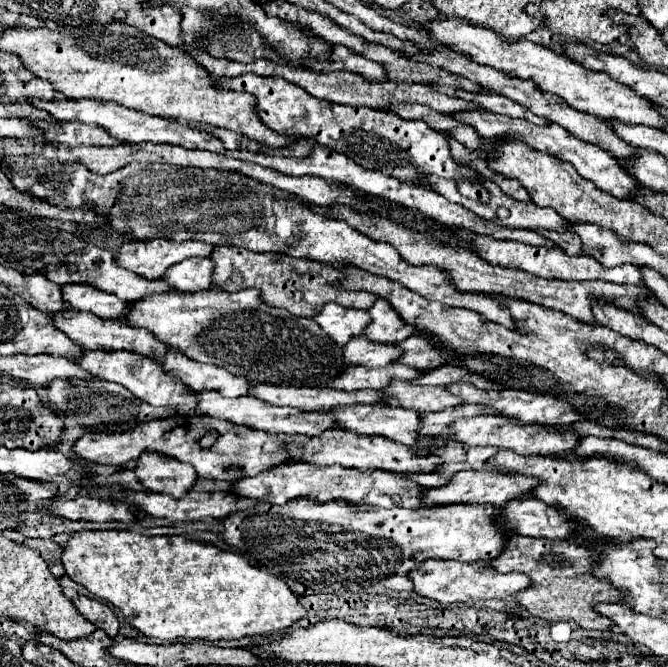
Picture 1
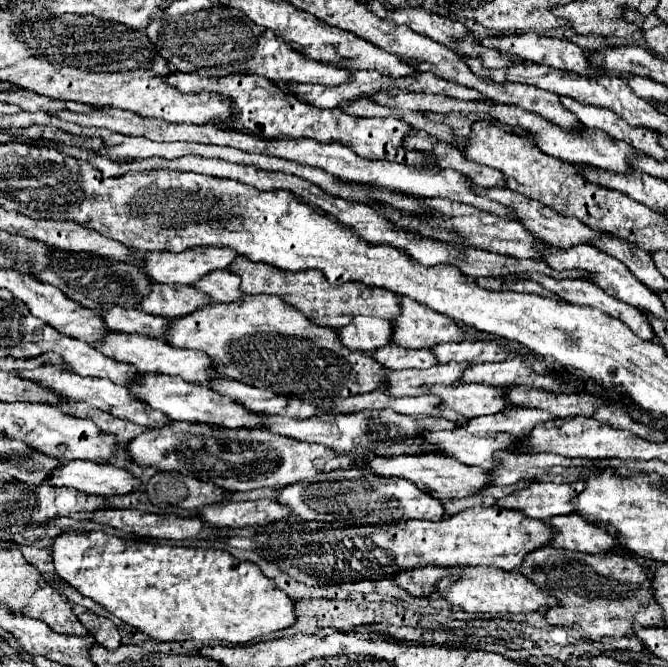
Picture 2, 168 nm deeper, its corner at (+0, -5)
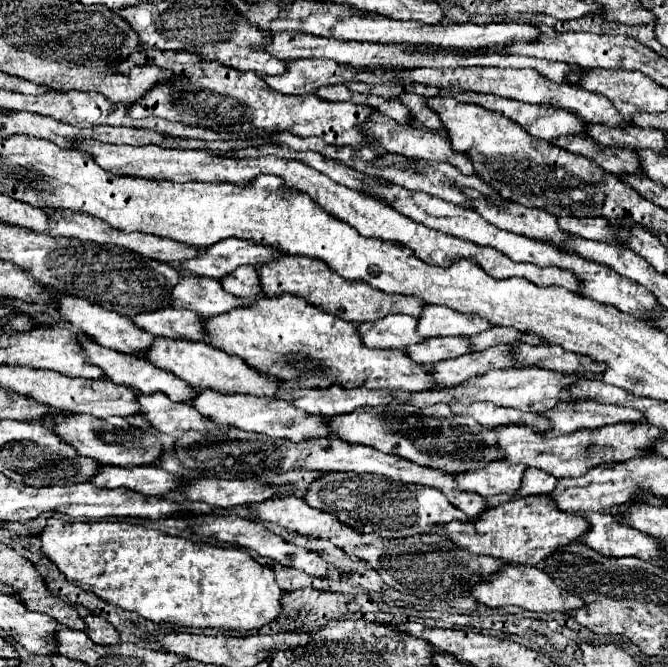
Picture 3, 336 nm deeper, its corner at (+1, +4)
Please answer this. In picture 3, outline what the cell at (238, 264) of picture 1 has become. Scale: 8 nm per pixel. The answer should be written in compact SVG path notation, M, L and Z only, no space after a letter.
M282 256L278 260L270 260L264 264L254 266L258 276L260 276L260 286L266 296L276 296L276 294L296 294L316 306L322 312L334 314L338 318L344 318L348 322L366 322L366 320L376 320L384 318L388 314L410 314L416 316L420 314L420 302L418 298L412 296L400 296L400 294L384 294L382 290L376 290L368 286L366 282L356 282L356 280L344 280L338 274L332 274L324 262L316 258L300 258L300 256Z

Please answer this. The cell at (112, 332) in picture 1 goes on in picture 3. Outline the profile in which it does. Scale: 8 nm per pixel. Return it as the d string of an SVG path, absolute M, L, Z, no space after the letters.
M156 336L152 346L148 346L144 352L140 352L142 358L152 362L156 368L168 370L176 374L180 380L188 382L192 388L210 388L216 392L232 394L232 392L242 392L242 394L254 394L254 396L274 396L276 394L276 380L258 374L252 370L244 360L238 356L230 356L224 350L212 348L208 342L194 342L194 340L176 340L176 338L164 338Z

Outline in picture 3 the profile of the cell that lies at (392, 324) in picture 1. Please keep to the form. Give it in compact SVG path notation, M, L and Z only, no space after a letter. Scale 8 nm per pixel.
M424 304L416 332L422 338L434 338L434 336L474 336L478 332L488 330L488 322L482 318L470 316L470 314L460 314L448 306L432 306Z

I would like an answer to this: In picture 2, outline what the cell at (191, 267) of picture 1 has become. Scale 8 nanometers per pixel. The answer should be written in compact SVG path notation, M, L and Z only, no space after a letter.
M225 269L225 271L213 271L211 275L205 275L199 283L195 283L195 287L209 295L215 303L229 303L229 301L237 301L243 297L243 291L239 287L241 279Z

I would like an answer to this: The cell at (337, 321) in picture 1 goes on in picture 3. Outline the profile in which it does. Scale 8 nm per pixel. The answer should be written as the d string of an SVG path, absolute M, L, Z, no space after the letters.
M388 314L380 320L362 322L358 334L368 348L406 348L424 340L416 334L416 318L406 314Z

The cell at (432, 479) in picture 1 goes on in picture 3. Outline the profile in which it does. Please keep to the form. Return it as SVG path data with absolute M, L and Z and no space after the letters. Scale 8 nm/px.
M528 468L528 470L524 470L522 486L516 496L520 498L520 496L528 496L528 494L550 494L554 486L556 486L554 476L542 472L538 468Z

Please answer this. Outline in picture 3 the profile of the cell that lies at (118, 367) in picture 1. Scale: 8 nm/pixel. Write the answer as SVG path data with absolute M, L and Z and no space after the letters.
M200 390L190 402L202 416L210 418L222 426L236 426L240 430L260 432L272 438L288 438L292 442L302 442L308 438L328 436L328 428L324 426L324 418L318 414L308 414L304 410L296 410L290 402L278 398L256 398L252 394L220 394L216 390Z

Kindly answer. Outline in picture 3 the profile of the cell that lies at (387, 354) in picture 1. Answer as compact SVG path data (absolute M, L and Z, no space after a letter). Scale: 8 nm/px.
M426 338L426 342L418 342L406 346L406 354L418 364L434 364L446 358L456 358L468 354L468 338Z

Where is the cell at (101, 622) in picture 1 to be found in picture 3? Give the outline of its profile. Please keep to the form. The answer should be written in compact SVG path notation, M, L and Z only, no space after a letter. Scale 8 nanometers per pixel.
M88 614L88 616L84 616L84 622L88 626L88 636L96 644L118 644L120 642L118 630L108 620L104 620L102 616Z

